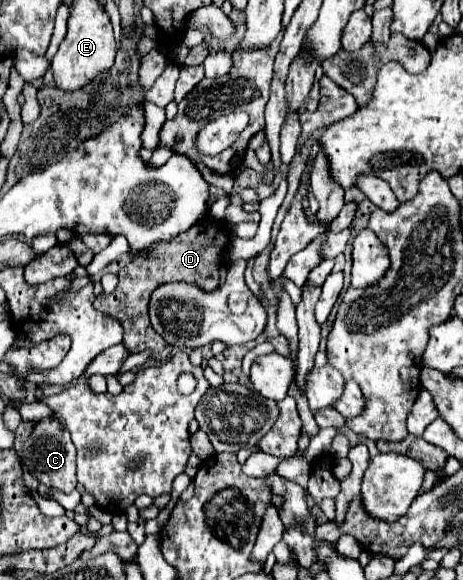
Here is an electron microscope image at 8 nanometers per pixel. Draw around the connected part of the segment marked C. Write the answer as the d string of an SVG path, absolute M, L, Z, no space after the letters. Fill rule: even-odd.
M54 418L40 420L28 440L24 442L24 456L28 456L28 468L30 472L46 486L58 488L62 492L72 492L78 484L76 480L76 448L70 440L70 434L62 430L60 422Z

